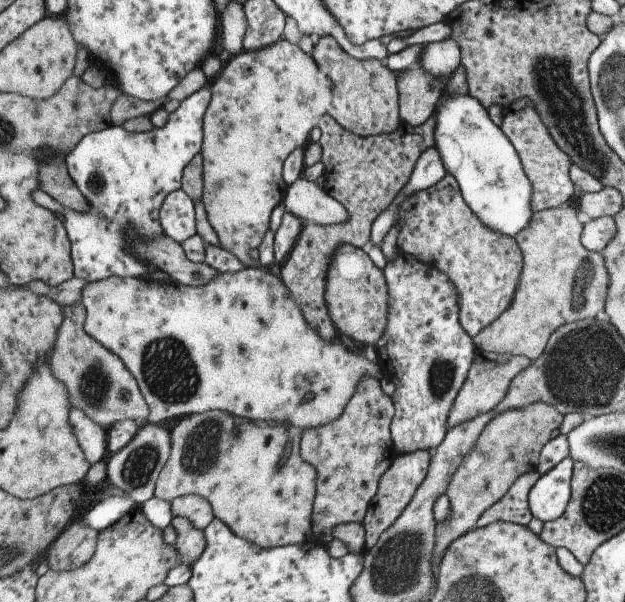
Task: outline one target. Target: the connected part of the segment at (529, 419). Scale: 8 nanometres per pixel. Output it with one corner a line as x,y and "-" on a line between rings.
535,402
521,409
501,412
483,428
449,482
446,493
451,510
449,516
438,522
435,528
437,543
433,552
433,572
436,572
448,545
476,527
480,515
497,503
521,474
535,470
542,447
552,438
552,432
558,430
563,416
549,404

